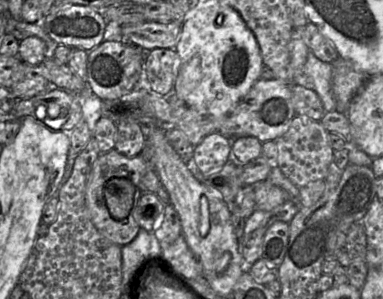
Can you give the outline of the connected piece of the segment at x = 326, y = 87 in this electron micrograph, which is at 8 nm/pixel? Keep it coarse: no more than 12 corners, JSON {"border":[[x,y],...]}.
{"border":[[308,53],[306,87],[319,96],[326,112],[336,111],[332,64]]}

